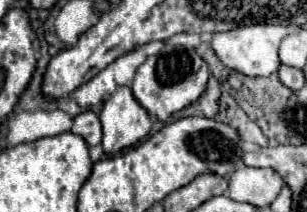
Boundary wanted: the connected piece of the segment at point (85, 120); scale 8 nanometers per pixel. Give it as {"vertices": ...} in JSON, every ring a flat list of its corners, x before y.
{"vertices":[[85,110,79,116,75,116,71,132,83,136,89,146,101,144,101,122,93,110]]}

